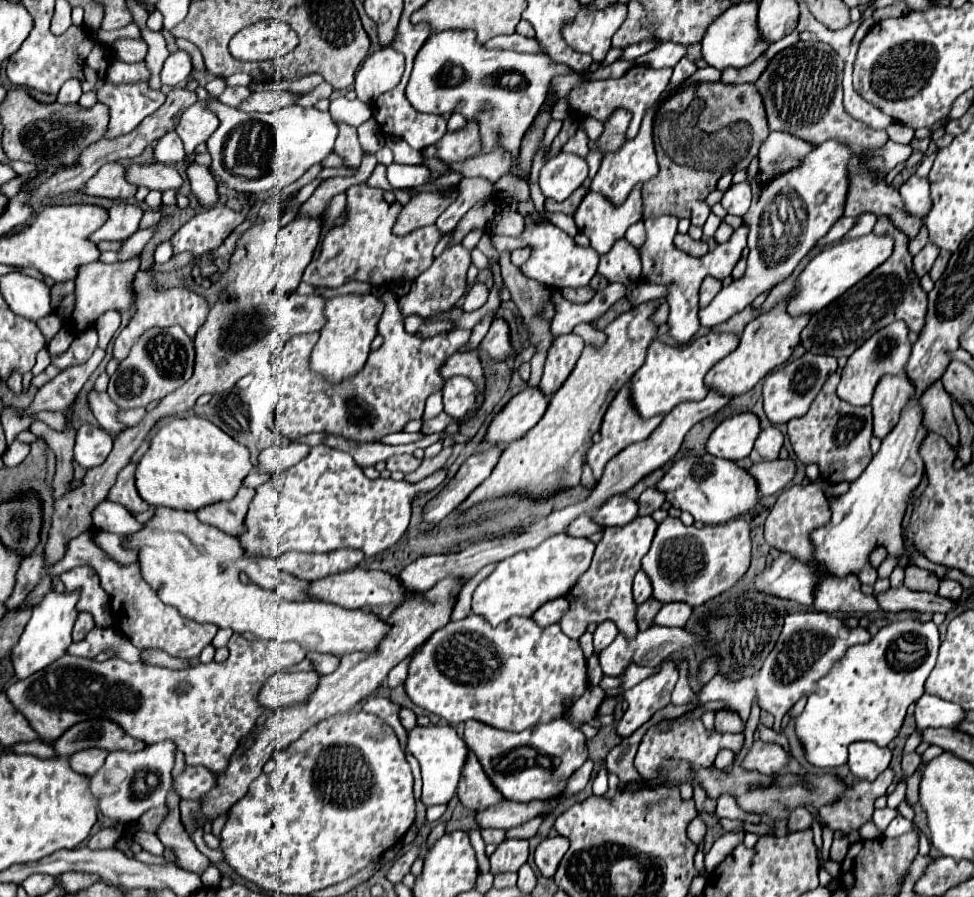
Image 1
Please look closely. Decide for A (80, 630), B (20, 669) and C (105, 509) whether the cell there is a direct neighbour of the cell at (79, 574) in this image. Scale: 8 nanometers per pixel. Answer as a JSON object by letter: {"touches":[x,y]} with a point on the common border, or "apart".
{"A":{"touches":[90,615]},"B":{"touches":[78,598]},"C":"apart"}

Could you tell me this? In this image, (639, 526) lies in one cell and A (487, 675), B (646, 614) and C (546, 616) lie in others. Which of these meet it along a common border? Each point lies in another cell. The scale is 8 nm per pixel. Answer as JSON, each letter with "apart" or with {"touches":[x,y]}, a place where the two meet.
{"A":{"touches":[565,633]},"B":{"touches":[635,619]},"C":{"touches":[566,610]}}

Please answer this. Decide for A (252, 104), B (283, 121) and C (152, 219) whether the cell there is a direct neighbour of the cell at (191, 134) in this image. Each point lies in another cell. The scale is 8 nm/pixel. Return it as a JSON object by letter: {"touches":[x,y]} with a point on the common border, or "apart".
{"A":"apart","B":{"touches":[212,113]},"C":"apart"}

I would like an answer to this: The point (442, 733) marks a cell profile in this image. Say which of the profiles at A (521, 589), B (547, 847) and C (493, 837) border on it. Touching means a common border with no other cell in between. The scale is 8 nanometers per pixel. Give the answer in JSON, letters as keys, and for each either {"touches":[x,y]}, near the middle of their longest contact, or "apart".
{"A":"apart","B":"apart","C":"apart"}

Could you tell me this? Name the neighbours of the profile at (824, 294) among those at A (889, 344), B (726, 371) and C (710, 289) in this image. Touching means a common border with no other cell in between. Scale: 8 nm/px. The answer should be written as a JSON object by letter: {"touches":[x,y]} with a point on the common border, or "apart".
{"A":"apart","B":{"touches":[794,315]},"C":"apart"}

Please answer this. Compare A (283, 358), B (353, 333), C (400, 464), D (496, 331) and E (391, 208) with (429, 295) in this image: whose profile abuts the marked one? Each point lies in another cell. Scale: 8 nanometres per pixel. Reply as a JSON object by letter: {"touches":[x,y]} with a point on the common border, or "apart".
{"A":{"touches":[399,309]},"B":"apart","C":"apart","D":"apart","E":{"touches":[424,270]}}

